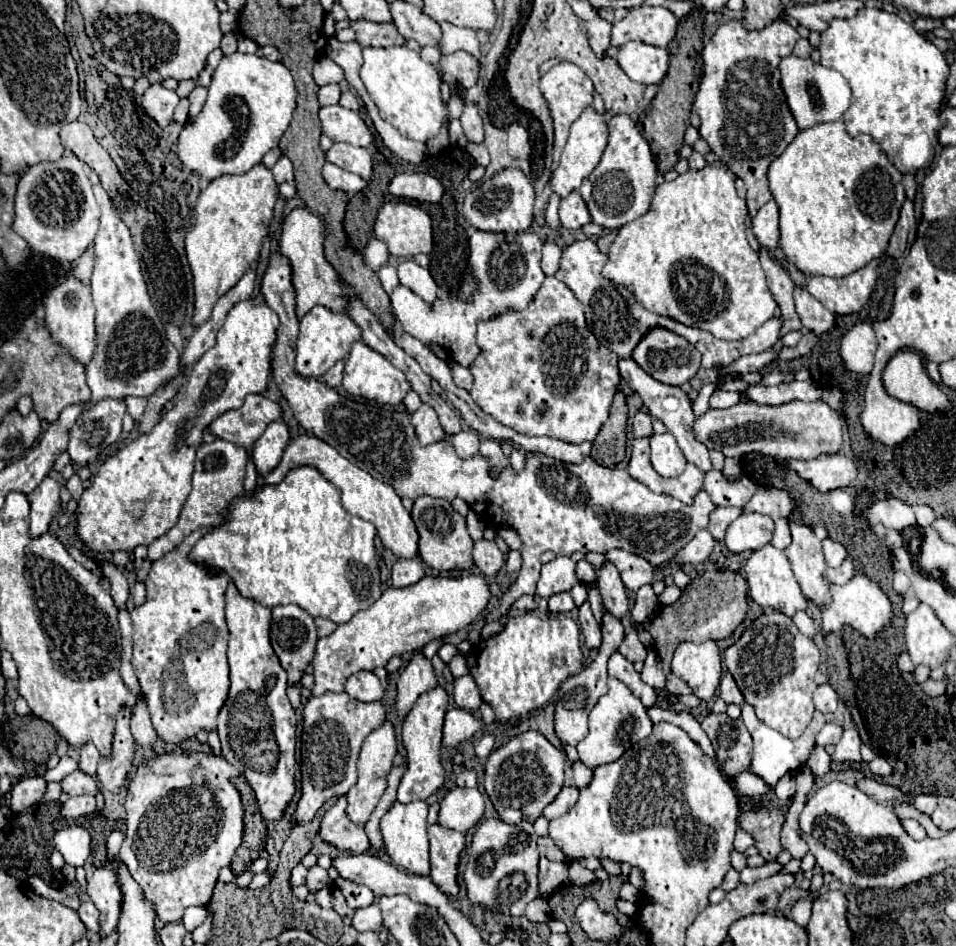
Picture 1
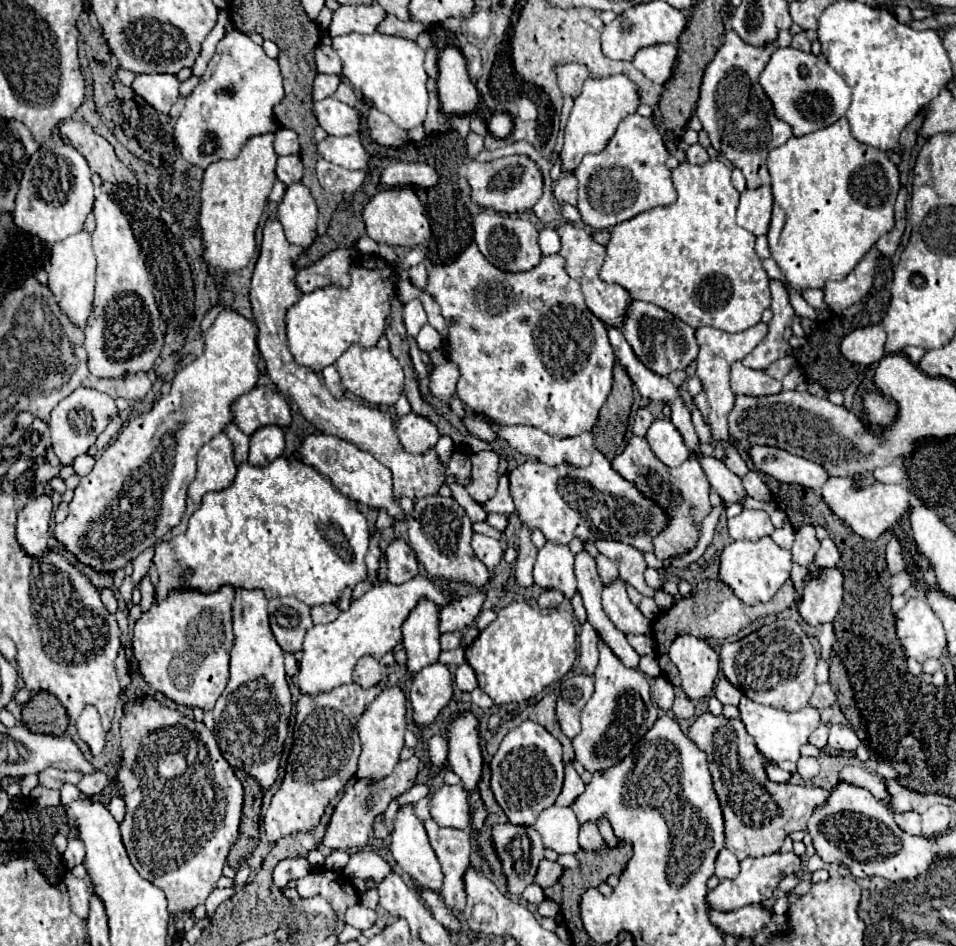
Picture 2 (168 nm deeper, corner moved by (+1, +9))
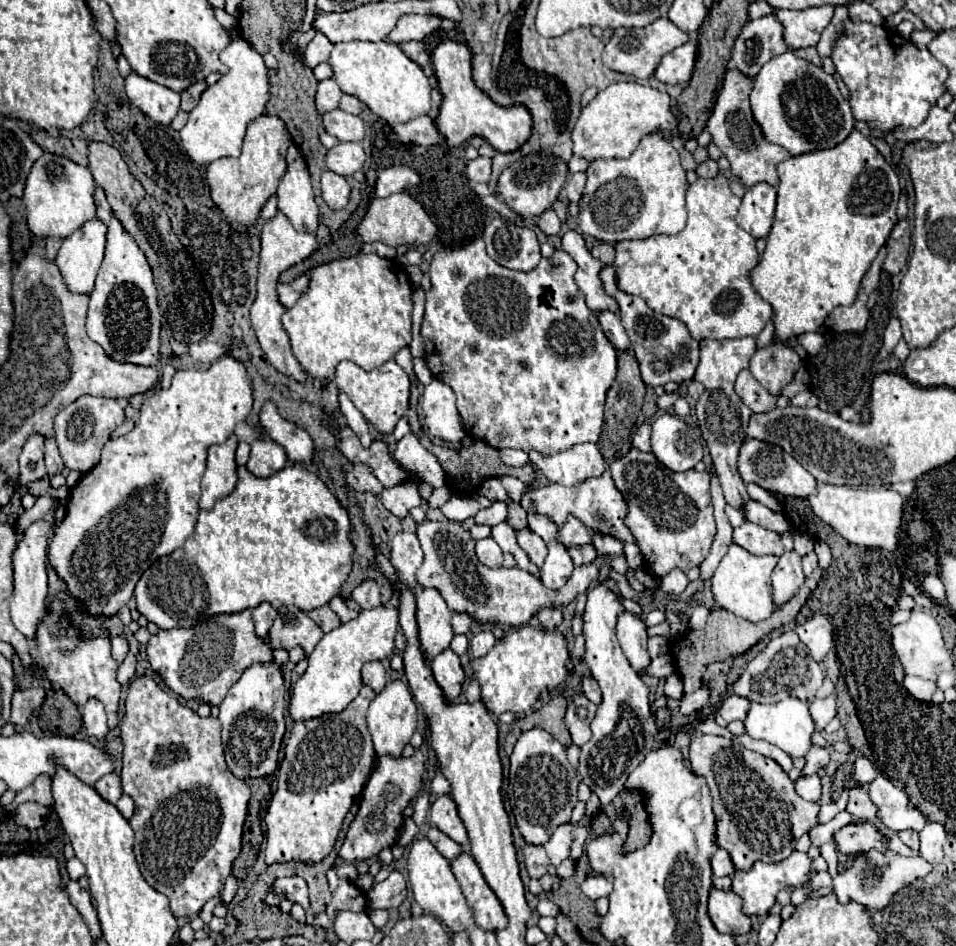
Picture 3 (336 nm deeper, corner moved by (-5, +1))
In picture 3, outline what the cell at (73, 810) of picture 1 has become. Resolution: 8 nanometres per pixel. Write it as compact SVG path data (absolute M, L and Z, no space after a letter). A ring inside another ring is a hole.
M106 774L106 776L102 776L96 784L94 784L94 788L98 790L98 794L104 798L104 800L108 800L110 804L116 804L118 800L120 800L120 796L122 796L122 784L120 784L120 776L118 774Z

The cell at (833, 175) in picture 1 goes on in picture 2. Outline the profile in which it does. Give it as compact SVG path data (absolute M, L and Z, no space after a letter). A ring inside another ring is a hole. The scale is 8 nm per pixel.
M840 118L838 122L834 122L834 124L830 124L830 126L822 128L822 130L816 130L812 134L806 134L806 136L800 136L800 138L792 136L786 144L774 148L768 154L768 172L772 176L772 194L774 194L774 210L772 210L770 230L768 230L770 252L772 252L772 258L776 260L776 264L780 266L780 270L786 274L788 282L798 292L802 292L804 288L822 288L824 280L842 280L864 258L864 254L878 242L878 238L884 236L884 234L888 234L894 228L894 202L896 202L898 188L900 188L900 172L892 164L892 160L888 158L888 154L884 154L884 152L880 152L880 150L876 150L872 146L860 144L850 134L850 126L848 126L846 118Z

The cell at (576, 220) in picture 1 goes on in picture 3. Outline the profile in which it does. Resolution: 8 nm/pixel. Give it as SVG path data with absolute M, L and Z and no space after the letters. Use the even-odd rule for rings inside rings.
M576 172L576 174L570 174L568 180L566 180L566 196L570 202L578 202L582 192L584 192L584 184L586 184L586 172Z

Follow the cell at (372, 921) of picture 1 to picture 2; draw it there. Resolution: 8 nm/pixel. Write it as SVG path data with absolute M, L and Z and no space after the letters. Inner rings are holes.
M356 904L352 908L346 910L346 918L344 918L346 924L354 926L354 928L360 928L360 930L366 930L370 928L374 922L376 922L376 912L362 906L362 904Z

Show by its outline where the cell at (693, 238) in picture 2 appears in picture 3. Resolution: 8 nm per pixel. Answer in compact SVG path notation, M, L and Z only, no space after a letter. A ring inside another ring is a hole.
M718 174L716 178L698 178L690 184L686 194L688 224L678 236L652 236L646 240L622 240L616 244L614 268L618 272L618 288L622 292L640 296L654 312L666 314L684 322L694 340L704 338L742 338L758 336L772 318L770 304L754 290L748 272L758 264L758 252L754 238L736 224L740 198L728 188L728 178Z

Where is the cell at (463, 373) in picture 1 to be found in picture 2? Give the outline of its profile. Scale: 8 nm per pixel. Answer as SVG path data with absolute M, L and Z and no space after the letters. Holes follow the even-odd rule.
M452 360L442 364L440 368L434 368L430 374L430 392L440 398L450 398L456 390L456 382L460 378L460 366Z

